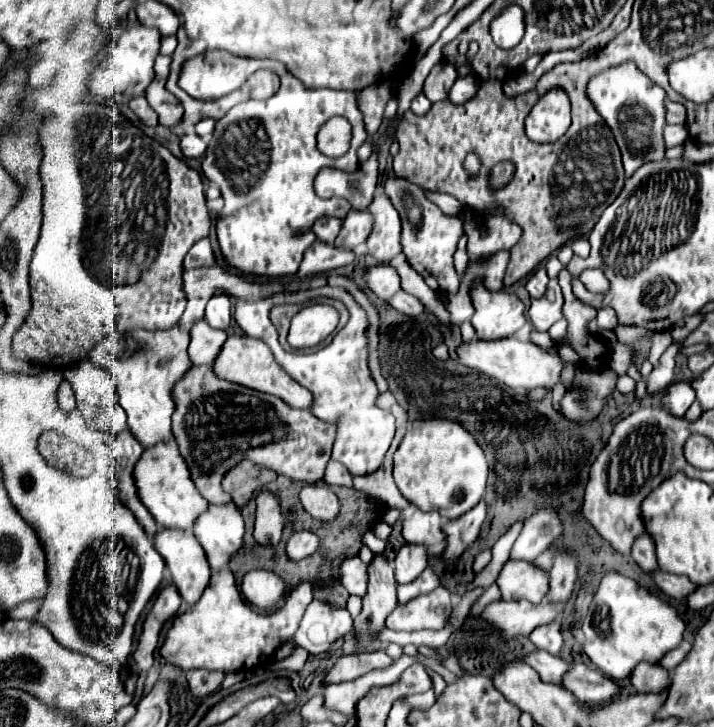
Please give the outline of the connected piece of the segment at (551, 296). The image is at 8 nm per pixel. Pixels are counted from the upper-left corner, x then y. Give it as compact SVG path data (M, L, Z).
M551 279L545 295L539 297L539 299L531 299L529 319L531 319L533 327L537 331L547 331L555 321L563 319L561 307L563 307L561 287L559 287L557 279Z

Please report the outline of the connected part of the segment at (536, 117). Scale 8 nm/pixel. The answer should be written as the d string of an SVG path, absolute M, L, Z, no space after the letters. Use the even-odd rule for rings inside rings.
M553 87L531 109L525 119L525 133L535 143L553 143L571 123L571 105L565 89Z

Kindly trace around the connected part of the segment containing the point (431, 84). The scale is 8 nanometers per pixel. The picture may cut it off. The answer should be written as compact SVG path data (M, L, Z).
M449 63L435 65L423 85L425 97L429 97L431 103L449 99L449 91L451 91L455 79L457 79L457 71L453 65L449 65Z

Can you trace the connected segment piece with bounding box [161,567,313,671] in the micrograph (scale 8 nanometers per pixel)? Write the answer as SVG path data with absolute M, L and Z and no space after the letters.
M227 567L213 571L203 597L183 615L173 619L171 629L165 635L161 655L185 671L199 667L217 671L243 671L247 669L249 661L251 667L257 667L265 659L269 661L279 645L293 639L311 599L313 585L301 583L287 595L285 607L277 609L275 613L257 613L247 605L243 593L235 583L235 575Z

